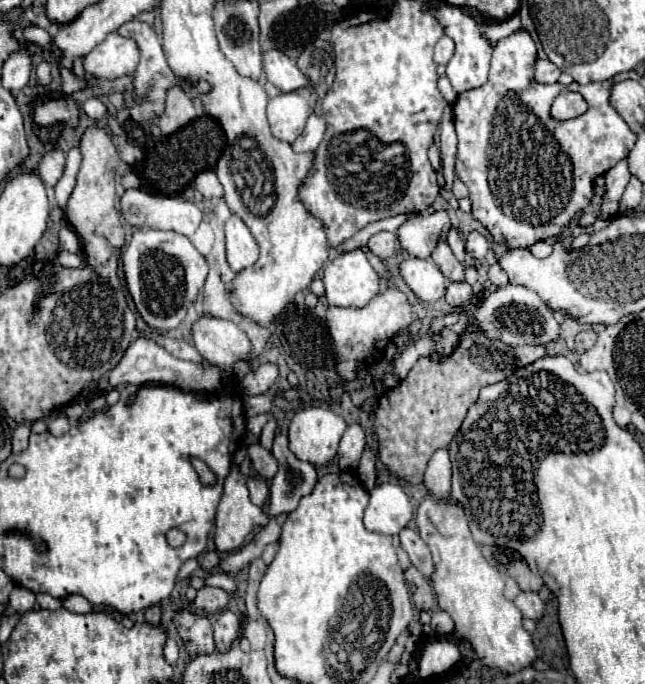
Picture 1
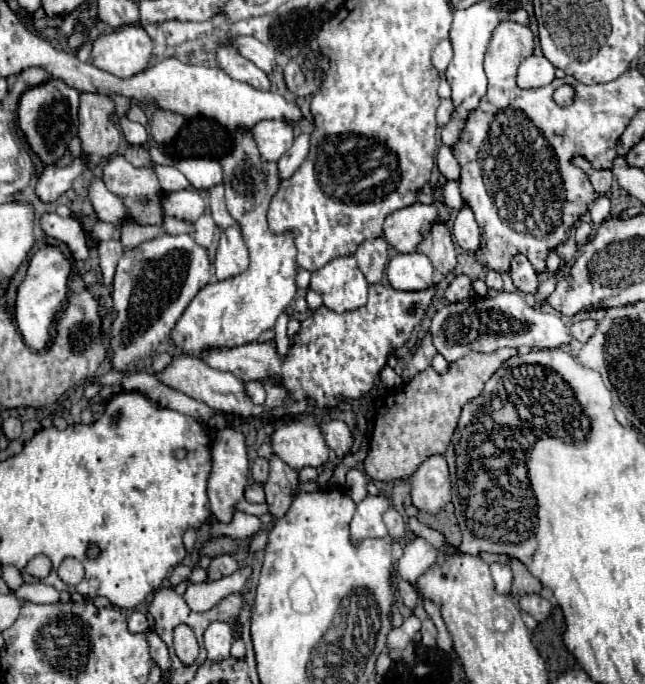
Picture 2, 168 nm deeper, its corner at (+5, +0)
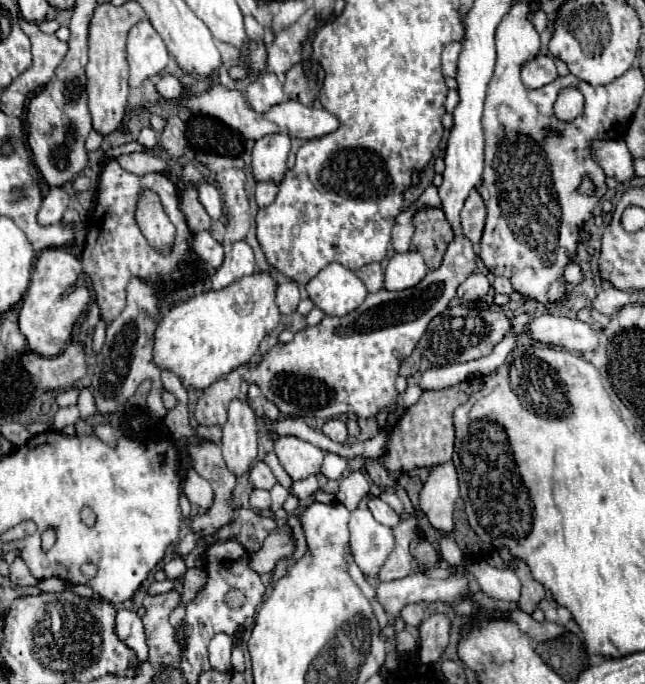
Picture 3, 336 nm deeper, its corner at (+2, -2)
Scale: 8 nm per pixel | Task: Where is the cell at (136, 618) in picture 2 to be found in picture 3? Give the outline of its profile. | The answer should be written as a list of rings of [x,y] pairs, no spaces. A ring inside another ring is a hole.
[[[127,609],[117,611],[115,633],[129,649],[133,649],[137,653],[139,661],[147,659],[147,643],[145,643],[143,623],[135,611],[127,611]]]

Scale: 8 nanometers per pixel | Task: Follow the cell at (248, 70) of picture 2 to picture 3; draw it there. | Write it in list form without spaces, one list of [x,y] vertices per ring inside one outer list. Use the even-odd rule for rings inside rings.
[[[267,73],[267,75],[259,77],[257,81],[249,83],[247,99],[249,99],[249,105],[257,113],[265,113],[273,105],[279,105],[279,103],[287,101],[287,95],[285,95],[283,83],[277,79],[277,75],[275,73]]]

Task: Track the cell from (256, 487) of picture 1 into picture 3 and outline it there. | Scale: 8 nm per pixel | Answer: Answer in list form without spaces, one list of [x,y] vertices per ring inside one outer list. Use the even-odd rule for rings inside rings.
[[[253,489],[253,491],[251,491],[251,497],[249,497],[249,503],[251,503],[251,507],[257,509],[257,511],[269,511],[269,507],[271,507],[269,491]]]

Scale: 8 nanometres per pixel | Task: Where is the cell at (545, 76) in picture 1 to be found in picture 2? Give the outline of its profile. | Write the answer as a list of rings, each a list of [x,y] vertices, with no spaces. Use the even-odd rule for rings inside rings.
[[[530,55],[518,67],[518,87],[534,89],[554,81],[554,65],[544,55]]]

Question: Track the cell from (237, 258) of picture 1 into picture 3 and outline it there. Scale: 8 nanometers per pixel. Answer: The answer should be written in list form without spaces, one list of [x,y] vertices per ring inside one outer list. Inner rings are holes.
[[[237,241],[225,253],[225,259],[223,259],[221,267],[211,275],[211,287],[213,289],[223,289],[223,287],[235,283],[241,277],[253,275],[253,271],[255,271],[253,249],[245,241]]]

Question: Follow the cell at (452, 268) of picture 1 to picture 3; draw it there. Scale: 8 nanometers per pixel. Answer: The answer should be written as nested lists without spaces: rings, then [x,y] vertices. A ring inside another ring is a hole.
[[[425,207],[413,215],[415,235],[411,239],[411,249],[421,253],[427,267],[439,267],[445,255],[445,247],[453,241],[453,229],[449,227],[443,209]]]

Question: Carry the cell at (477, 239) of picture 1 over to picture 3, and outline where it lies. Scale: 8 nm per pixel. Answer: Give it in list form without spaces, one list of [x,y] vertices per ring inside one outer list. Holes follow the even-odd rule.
[[[475,187],[467,201],[465,207],[461,211],[461,229],[463,235],[467,235],[475,245],[479,243],[481,235],[483,235],[483,227],[485,227],[485,217],[487,217],[487,209],[485,209],[485,201],[479,193],[479,187]]]

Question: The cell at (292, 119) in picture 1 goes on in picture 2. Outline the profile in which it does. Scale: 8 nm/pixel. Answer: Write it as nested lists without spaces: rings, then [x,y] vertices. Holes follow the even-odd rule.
[[[266,119],[252,127],[254,141],[264,161],[278,161],[294,141],[294,127],[286,119]]]

